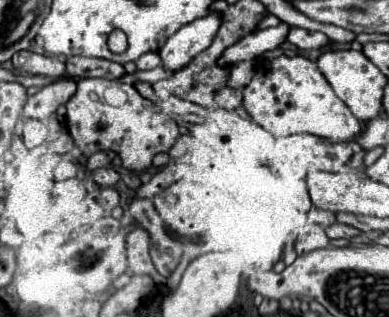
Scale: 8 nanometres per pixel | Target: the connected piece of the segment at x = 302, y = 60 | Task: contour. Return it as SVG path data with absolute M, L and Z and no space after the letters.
M281 54L267 68L257 70L251 82L243 88L241 106L257 124L263 124L263 128L275 136L291 136L301 132L315 134L331 142L355 142L365 126L365 122L359 122L337 98L317 64L305 56Z

